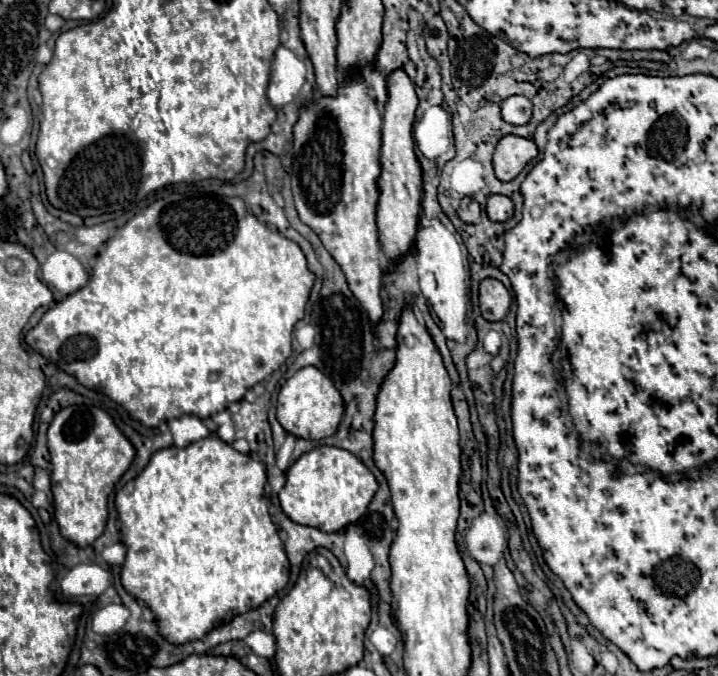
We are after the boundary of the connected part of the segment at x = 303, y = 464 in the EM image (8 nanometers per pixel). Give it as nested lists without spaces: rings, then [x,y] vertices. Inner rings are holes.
[[[319,446],[303,454],[289,470],[287,484],[279,492],[283,512],[297,524],[317,526],[325,532],[343,530],[367,510],[377,492],[373,472],[351,452],[335,446]]]

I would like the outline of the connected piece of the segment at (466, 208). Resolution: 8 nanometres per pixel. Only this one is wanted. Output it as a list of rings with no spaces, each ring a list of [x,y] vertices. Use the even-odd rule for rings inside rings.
[[[463,198],[461,204],[459,204],[459,208],[457,208],[457,214],[459,214],[459,218],[461,218],[463,222],[469,222],[469,224],[477,222],[477,218],[479,218],[479,214],[481,214],[479,202],[473,200],[473,198]]]

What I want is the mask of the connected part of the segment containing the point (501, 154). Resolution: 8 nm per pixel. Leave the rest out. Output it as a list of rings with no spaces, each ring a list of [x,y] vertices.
[[[505,136],[495,148],[493,154],[493,168],[495,176],[501,182],[513,180],[529,160],[533,160],[539,154],[533,140],[521,138],[521,136]]]

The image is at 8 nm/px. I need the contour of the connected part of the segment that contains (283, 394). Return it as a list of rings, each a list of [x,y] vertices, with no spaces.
[[[305,366],[297,370],[279,390],[277,420],[289,434],[297,438],[321,440],[325,436],[333,436],[343,418],[343,412],[345,412],[345,400],[341,392],[335,388],[331,378],[325,376],[321,370],[317,370],[315,366]]]

